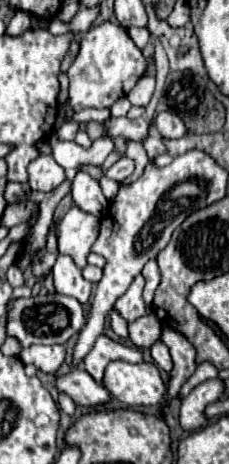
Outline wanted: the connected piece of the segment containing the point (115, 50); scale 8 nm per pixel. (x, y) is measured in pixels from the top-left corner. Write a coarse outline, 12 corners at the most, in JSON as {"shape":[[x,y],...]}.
{"shape":[[90,28],[68,68],[70,108],[110,108],[150,58],[126,28]]}

